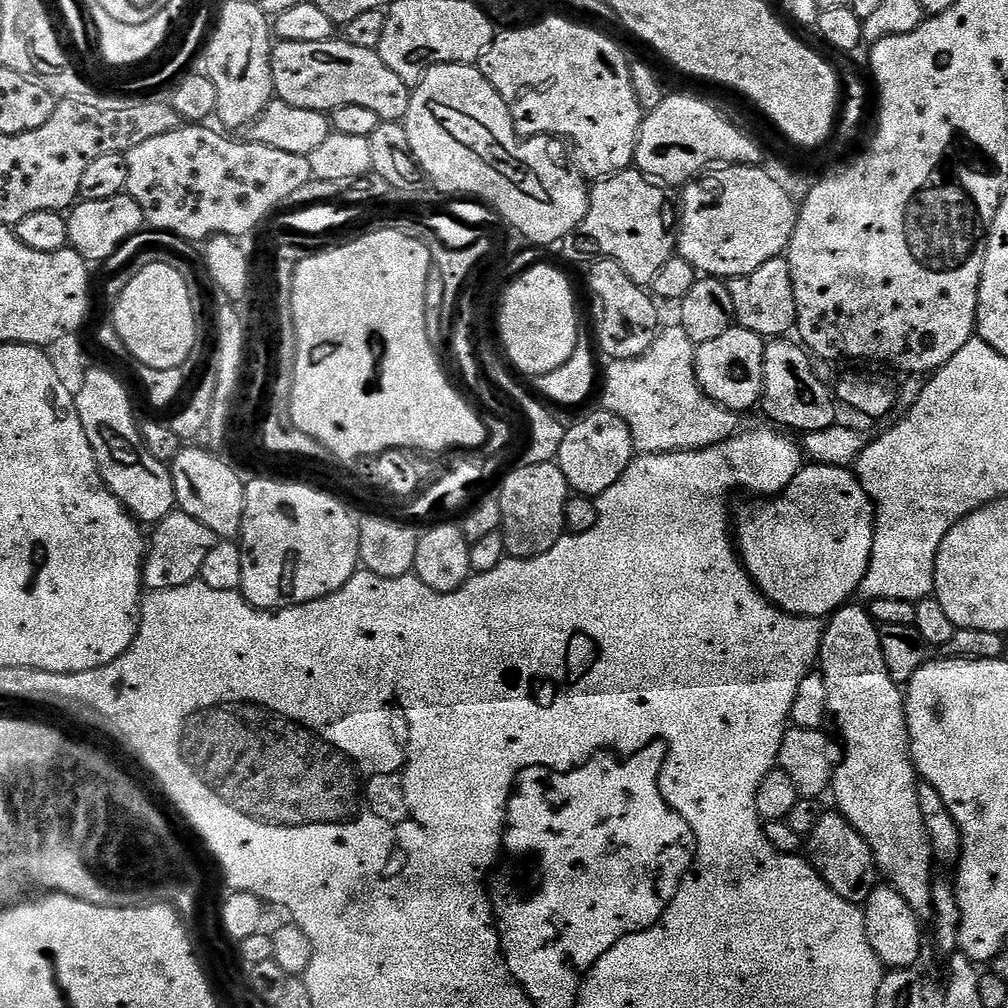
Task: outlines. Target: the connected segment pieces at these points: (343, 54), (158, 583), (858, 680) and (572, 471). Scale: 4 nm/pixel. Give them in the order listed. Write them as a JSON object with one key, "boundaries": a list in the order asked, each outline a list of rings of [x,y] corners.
{"boundaries":[[[[333,38],[326,42],[286,42],[279,41],[272,50],[272,81],[274,93],[279,99],[290,102],[290,106],[302,106],[302,110],[318,110],[331,114],[342,106],[366,106],[374,110],[381,122],[400,122],[408,114],[410,86],[386,62],[382,62],[379,51],[362,50],[362,46],[349,44],[343,38]]],[[[173,510],[169,516],[162,518],[160,523],[155,525],[153,532],[156,533],[147,541],[144,554],[144,588],[148,592],[174,590],[178,586],[193,583],[200,575],[206,554],[210,554],[210,550],[216,545],[218,539],[210,530],[210,526],[202,526],[202,522],[198,522],[198,518],[190,518],[190,514],[179,510]]],[[[849,602],[832,613],[824,624],[818,671],[826,682],[826,702],[831,723],[836,723],[844,739],[844,761],[835,765],[830,789],[830,796],[836,799],[835,807],[870,846],[879,875],[883,879],[885,876],[890,887],[898,890],[898,894],[910,902],[910,910],[914,910],[916,916],[931,917],[934,879],[932,843],[926,822],[922,822],[922,810],[918,806],[918,773],[912,762],[908,715],[904,712],[906,696],[901,685],[895,684],[886,670],[886,658],[882,658],[880,645],[880,629],[867,607],[859,608],[856,602]]],[[[597,410],[567,429],[555,463],[559,464],[569,489],[575,495],[595,498],[610,490],[610,486],[626,474],[626,466],[630,466],[632,459],[632,435],[626,422],[622,422],[622,418],[613,412]]]]}

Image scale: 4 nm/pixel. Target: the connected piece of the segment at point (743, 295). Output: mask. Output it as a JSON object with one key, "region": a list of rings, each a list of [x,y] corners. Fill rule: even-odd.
{"region":[[[775,256],[770,262],[762,262],[754,274],[731,277],[727,286],[730,298],[734,300],[734,320],[739,327],[754,330],[754,334],[765,338],[784,338],[795,329],[796,303],[790,266],[784,256]]]}

